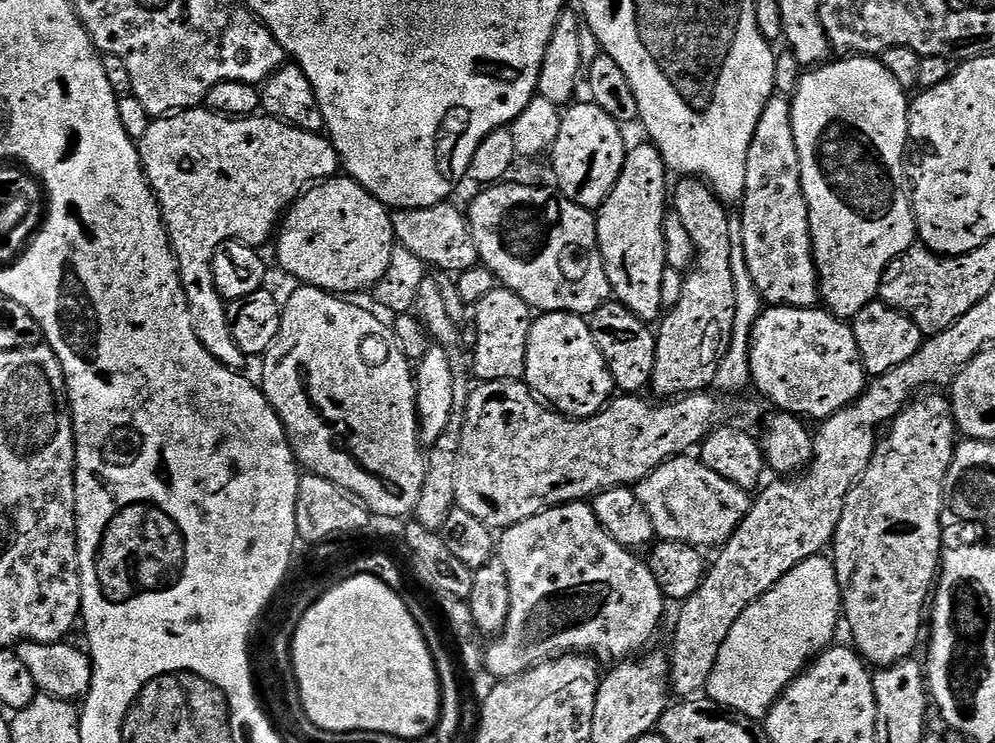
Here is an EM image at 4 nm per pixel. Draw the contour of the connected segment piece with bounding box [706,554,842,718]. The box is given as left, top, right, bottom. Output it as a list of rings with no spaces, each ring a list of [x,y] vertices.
[[[827,555],[812,556],[802,562],[790,574],[786,574],[767,592],[762,594],[746,610],[742,618],[734,622],[730,634],[724,640],[716,665],[706,689],[707,695],[721,708],[740,712],[744,716],[760,718],[784,694],[784,689],[805,671],[806,665],[833,643],[836,623],[842,620],[842,580],[836,577],[838,568]]]

